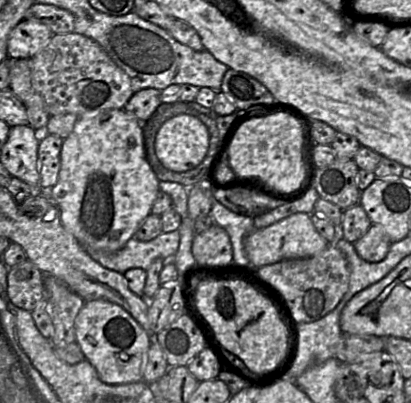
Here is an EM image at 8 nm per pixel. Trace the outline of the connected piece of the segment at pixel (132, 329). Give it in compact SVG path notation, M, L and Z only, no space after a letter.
M101 299L85 301L75 320L75 337L102 382L118 385L143 380L151 335L122 306Z

